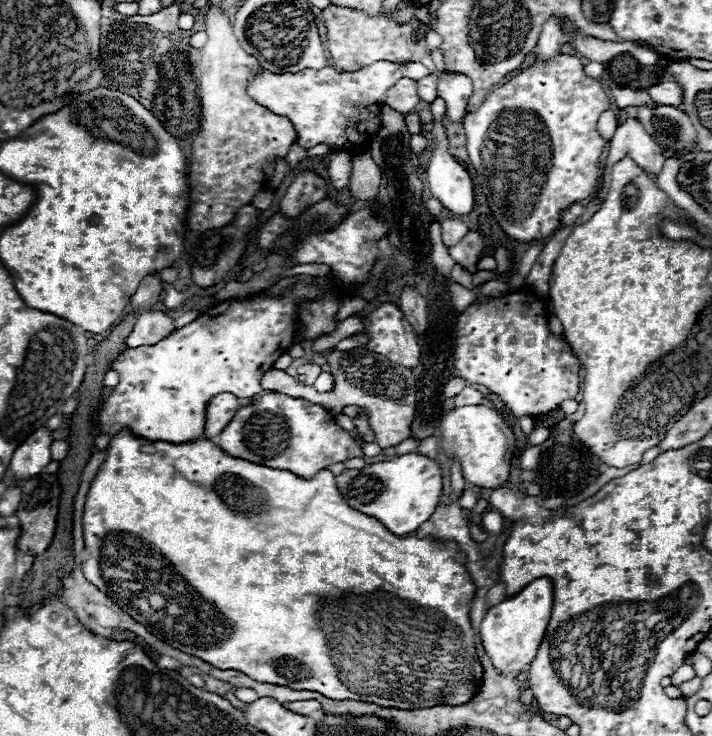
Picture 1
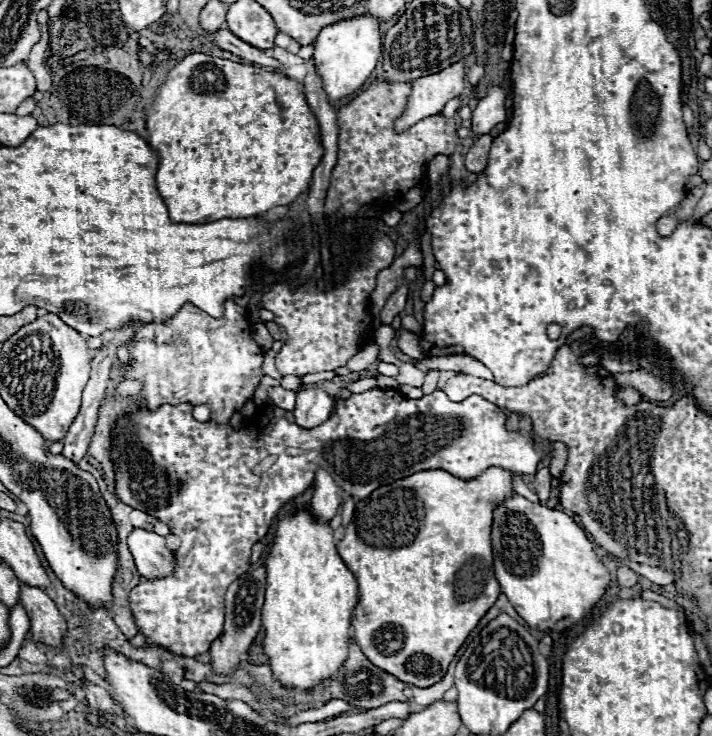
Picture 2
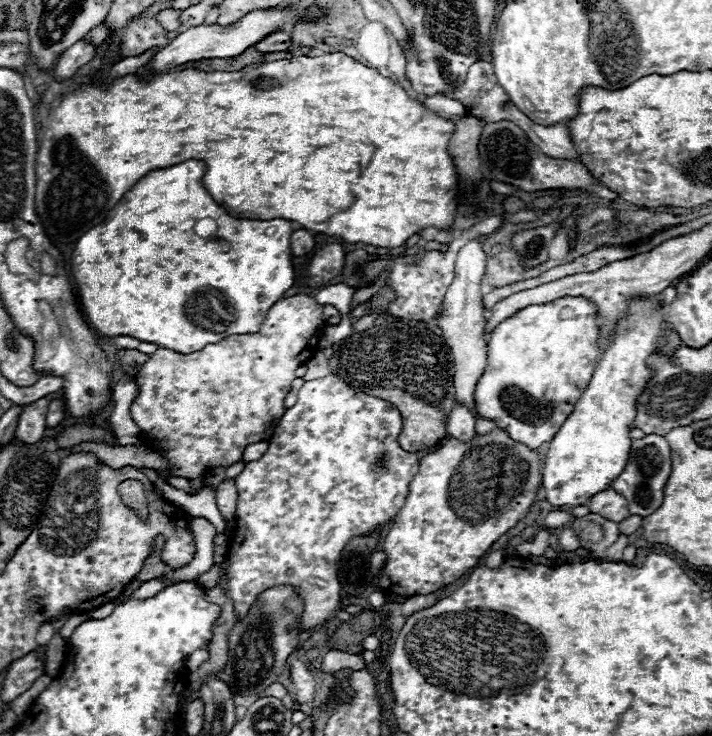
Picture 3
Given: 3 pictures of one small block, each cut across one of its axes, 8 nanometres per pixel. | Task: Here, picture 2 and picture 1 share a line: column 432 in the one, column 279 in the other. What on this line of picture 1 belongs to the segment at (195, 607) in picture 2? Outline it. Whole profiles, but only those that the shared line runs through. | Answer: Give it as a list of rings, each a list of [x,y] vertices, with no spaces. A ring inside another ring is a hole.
[[[262,392],[248,406],[242,406],[230,424],[216,436],[216,444],[234,458],[288,470],[306,480],[336,462],[364,456],[356,442],[336,424],[334,416],[324,406],[280,392]]]

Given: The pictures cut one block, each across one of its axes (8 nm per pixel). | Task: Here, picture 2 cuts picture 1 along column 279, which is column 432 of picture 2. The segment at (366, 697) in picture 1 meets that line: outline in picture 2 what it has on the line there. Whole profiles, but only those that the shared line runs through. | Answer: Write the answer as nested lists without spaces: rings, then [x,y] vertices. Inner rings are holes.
[[[488,468],[482,476],[478,476],[474,480],[460,480],[460,478],[456,478],[456,476],[452,476],[450,472],[444,472],[444,470],[424,470],[424,472],[416,472],[412,476],[406,476],[402,480],[396,480],[392,484],[380,486],[368,498],[360,500],[360,504],[356,506],[354,518],[350,522],[350,530],[346,528],[346,536],[342,538],[342,542],[338,542],[338,552],[340,552],[342,560],[346,562],[346,566],[356,576],[356,582],[358,582],[358,604],[356,604],[356,608],[352,612],[354,638],[356,638],[358,646],[362,648],[362,652],[366,654],[366,658],[374,666],[386,670],[388,674],[394,674],[402,682],[408,682],[408,684],[414,684],[414,686],[420,686],[420,688],[432,686],[432,684],[436,684],[436,682],[440,682],[444,678],[446,668],[452,662],[452,658],[456,656],[458,648],[466,642],[470,632],[478,626],[480,618],[494,606],[496,598],[500,596],[500,588],[498,588],[498,582],[494,578],[494,566],[492,566],[490,530],[492,530],[492,514],[494,514],[494,510],[508,496],[514,496],[514,490],[512,490],[514,476],[516,474],[510,472],[510,470]]]

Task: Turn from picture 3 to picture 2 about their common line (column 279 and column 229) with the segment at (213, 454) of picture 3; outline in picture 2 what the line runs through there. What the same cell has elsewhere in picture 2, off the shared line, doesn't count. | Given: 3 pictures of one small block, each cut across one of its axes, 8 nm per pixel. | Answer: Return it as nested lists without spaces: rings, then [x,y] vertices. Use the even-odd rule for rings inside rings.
[[[236,302],[224,304],[224,316],[212,318],[192,304],[186,304],[170,324],[146,324],[126,344],[130,362],[126,380],[140,380],[140,408],[154,412],[162,404],[210,404],[210,420],[226,424],[256,392],[264,372],[262,348],[252,338],[248,312]]]

